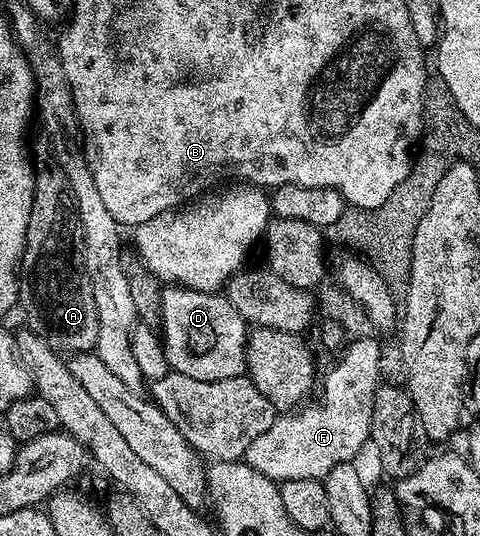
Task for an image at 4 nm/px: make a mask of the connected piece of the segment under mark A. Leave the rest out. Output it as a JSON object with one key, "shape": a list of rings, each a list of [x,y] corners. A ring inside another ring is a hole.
{"shape":[[[49,162],[34,169],[35,173],[35,189],[33,190],[33,206],[29,210],[29,226],[27,233],[23,239],[24,246],[21,253],[21,263],[18,265],[17,271],[19,274],[19,304],[23,312],[27,315],[25,320],[26,327],[47,341],[52,348],[63,354],[74,354],[77,352],[90,352],[94,349],[97,342],[97,302],[93,302],[93,286],[91,279],[87,277],[85,270],[85,262],[83,261],[83,234],[79,231],[79,211],[75,208],[75,199],[71,193],[71,183],[69,178],[65,176],[65,170],[56,162]]]}

